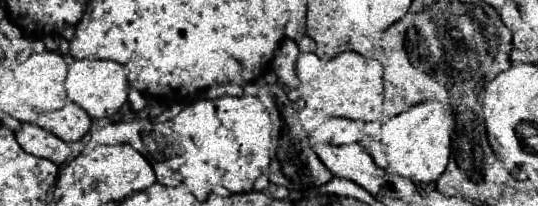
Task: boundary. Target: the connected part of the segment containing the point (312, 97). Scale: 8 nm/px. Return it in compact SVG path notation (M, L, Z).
M342 52L328 60L320 76L304 92L304 100L310 108L316 108L328 116L344 116L360 122L376 122L382 116L384 104L384 80L382 64L374 58L358 52Z

